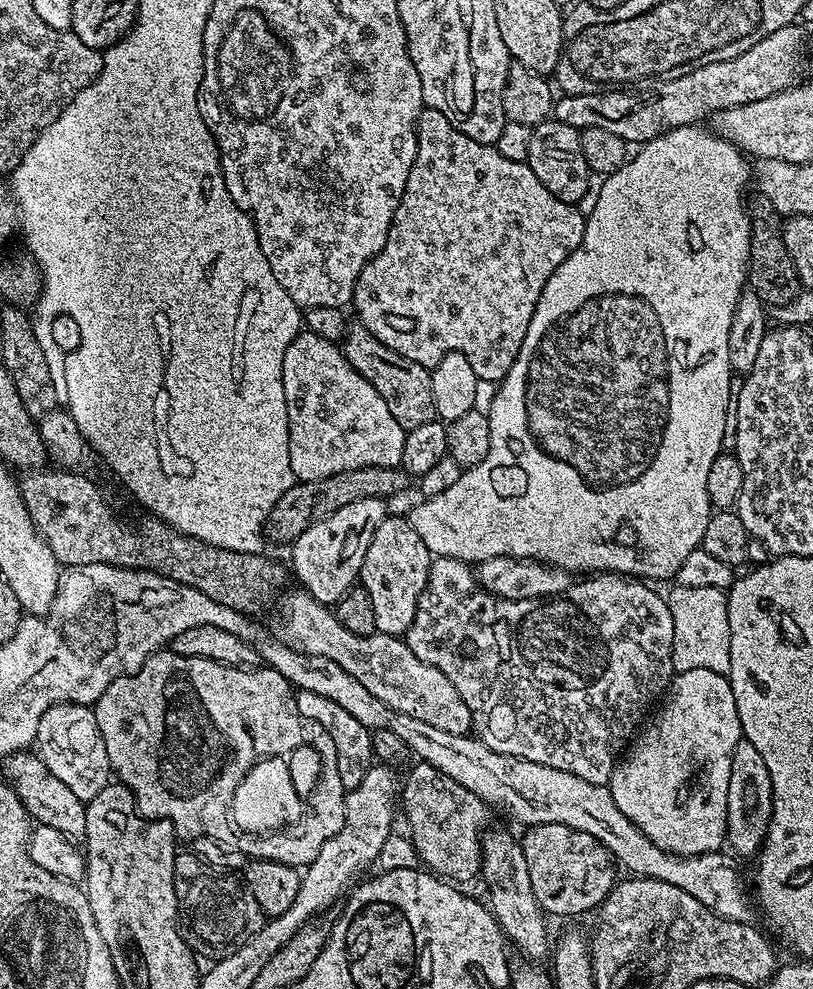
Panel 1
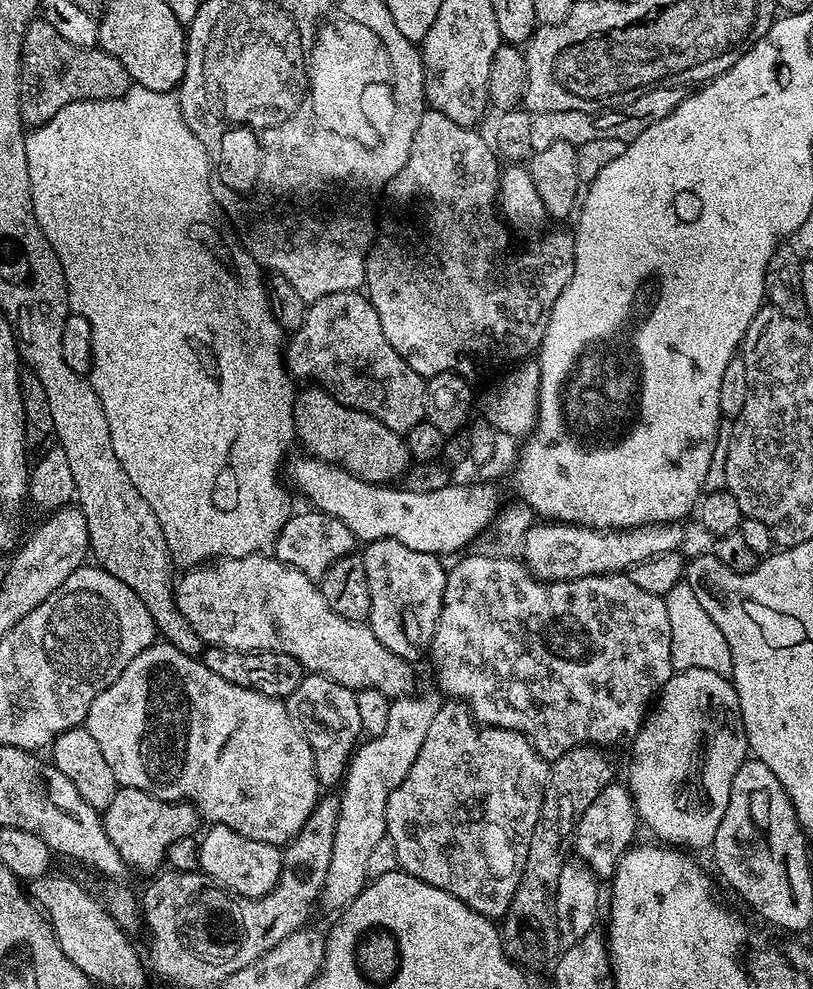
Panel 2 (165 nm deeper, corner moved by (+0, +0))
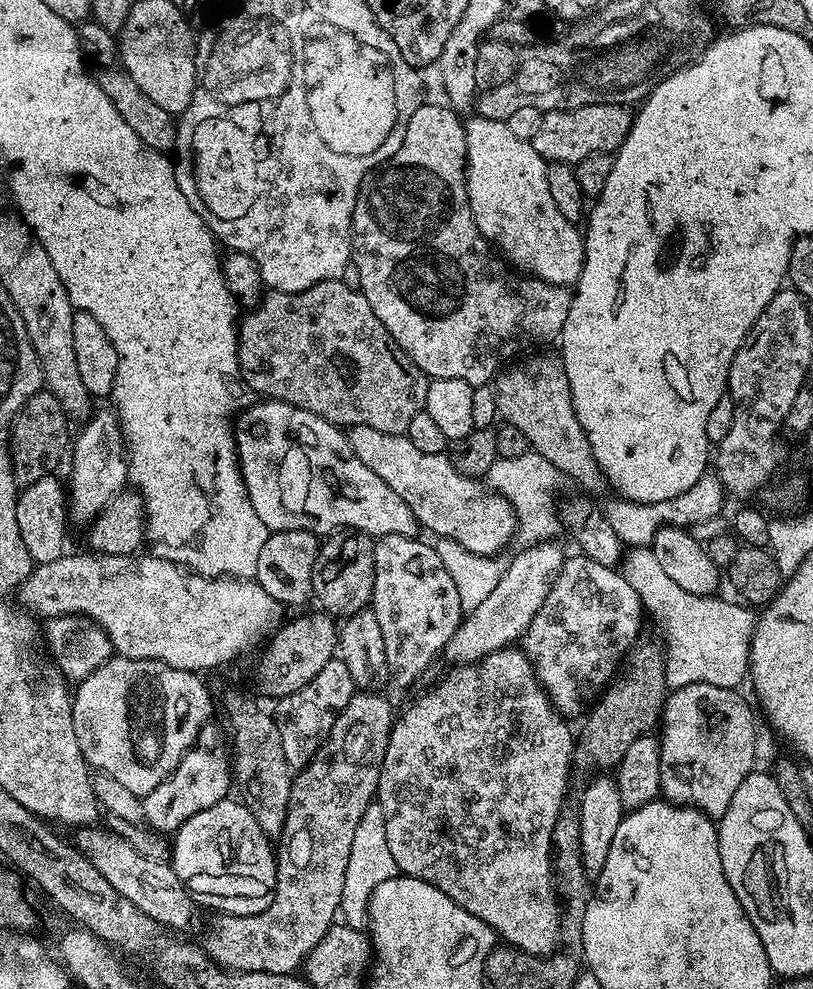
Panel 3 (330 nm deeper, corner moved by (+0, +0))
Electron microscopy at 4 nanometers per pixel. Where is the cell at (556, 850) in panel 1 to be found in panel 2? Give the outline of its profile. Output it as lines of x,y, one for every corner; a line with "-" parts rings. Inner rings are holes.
613,782
607,784
586,806
581,814
580,821
576,824
574,833
574,852
579,859
583,860
597,877
610,878
616,872
616,867
625,852
633,847
636,836
636,824
638,828
638,817
636,815
636,803
629,792
627,783

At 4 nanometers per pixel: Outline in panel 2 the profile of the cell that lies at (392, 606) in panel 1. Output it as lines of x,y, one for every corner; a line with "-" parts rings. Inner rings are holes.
373,540
362,552
370,584
370,614
367,623
372,633
398,658
417,662
429,655
430,645
442,614
448,573
441,557
422,550
410,550
397,540

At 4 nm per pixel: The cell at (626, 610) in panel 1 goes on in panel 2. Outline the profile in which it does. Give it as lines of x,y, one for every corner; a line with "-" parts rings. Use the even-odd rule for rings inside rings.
495,554
479,555
461,555
459,557
461,560
453,568
447,569
442,614
430,645
430,660
436,663
436,676
440,679
439,691
445,697
467,704
477,724
520,732
532,743
534,750
538,750
538,754
549,762
554,762
571,748
587,744
592,746
620,744
624,739
627,741
635,737
645,722
650,705
660,695
661,688
674,671
670,658
670,618
666,614
664,598
646,594
646,590
634,586
631,575
628,574
587,576
577,580
545,582
537,580
519,559

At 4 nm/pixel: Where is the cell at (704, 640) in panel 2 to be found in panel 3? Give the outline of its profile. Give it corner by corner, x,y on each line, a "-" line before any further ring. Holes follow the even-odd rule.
633,547
622,564
626,582
638,590
649,617
654,616
664,631
662,643
666,658
666,686
669,690
691,684
709,684
733,690
749,679
748,659
757,613
743,603
719,600
719,595
690,594
662,570
651,547

